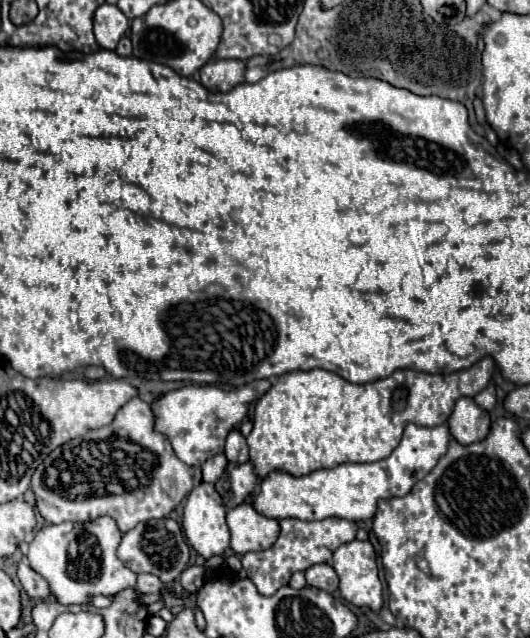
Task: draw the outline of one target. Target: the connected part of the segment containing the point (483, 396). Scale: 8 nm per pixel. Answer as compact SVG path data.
M490 383L484 391L480 391L476 397L474 397L474 401L478 403L478 405L482 405L482 409L486 409L486 411L492 411L494 409L494 403L496 403L496 393L494 393L494 385Z

